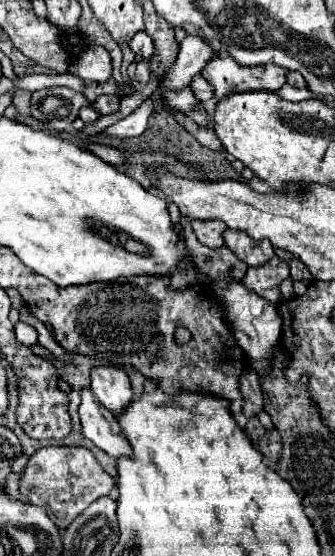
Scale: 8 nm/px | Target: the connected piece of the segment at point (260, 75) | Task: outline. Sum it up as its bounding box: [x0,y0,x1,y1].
[202,56,286,98]

